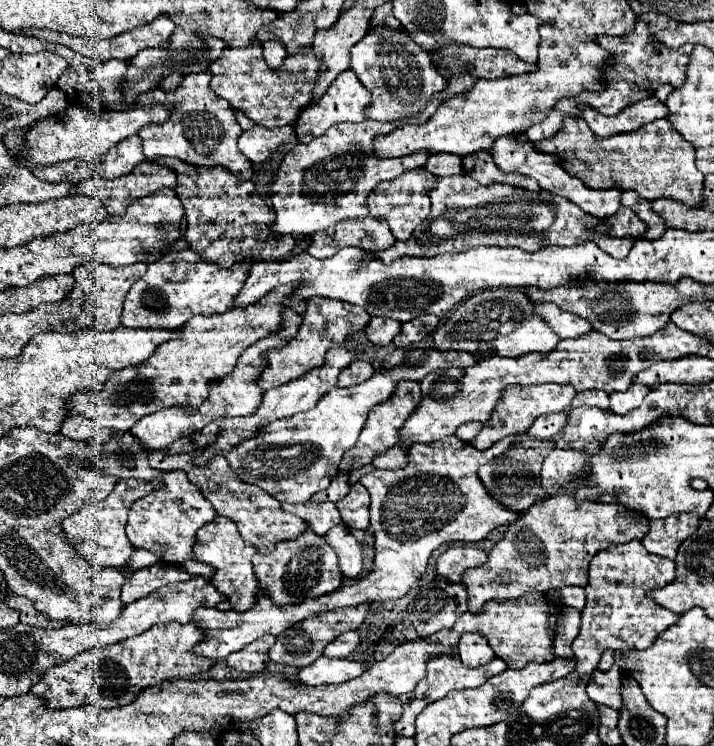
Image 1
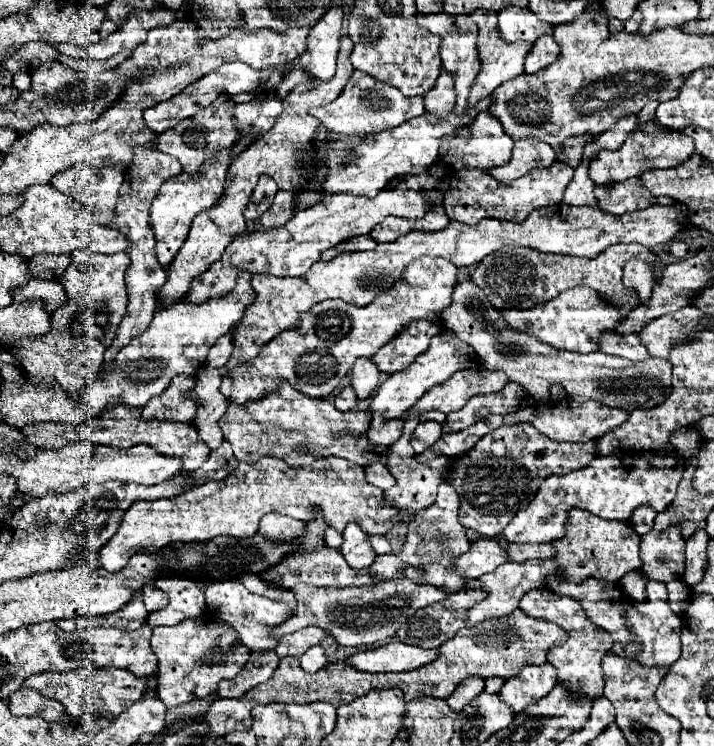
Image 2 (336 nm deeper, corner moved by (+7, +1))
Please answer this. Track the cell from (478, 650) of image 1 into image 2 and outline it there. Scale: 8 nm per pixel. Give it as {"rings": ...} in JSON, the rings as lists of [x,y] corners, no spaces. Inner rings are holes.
{"rings":[[[477,675],[461,681],[457,685],[457,689],[453,691],[453,695],[449,695],[449,699],[447,699],[449,707],[453,711],[461,711],[473,697],[477,697],[483,691],[483,687],[485,687],[485,681],[483,679],[477,679]]]}

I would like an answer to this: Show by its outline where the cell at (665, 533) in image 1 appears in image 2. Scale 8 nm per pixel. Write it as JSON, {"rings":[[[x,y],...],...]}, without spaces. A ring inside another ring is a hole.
{"rings":[[[681,527],[649,531],[649,535],[643,535],[641,561],[649,579],[663,583],[681,579],[685,573],[685,539],[681,539]]]}

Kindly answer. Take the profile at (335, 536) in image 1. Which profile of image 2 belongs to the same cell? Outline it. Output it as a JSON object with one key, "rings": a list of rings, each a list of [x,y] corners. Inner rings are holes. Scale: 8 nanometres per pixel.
{"rings":[[[349,523],[345,527],[341,553],[343,553],[345,561],[349,563],[349,567],[353,567],[353,569],[371,567],[375,561],[375,551],[369,545],[367,533],[363,533],[361,527],[357,527],[357,523]]]}

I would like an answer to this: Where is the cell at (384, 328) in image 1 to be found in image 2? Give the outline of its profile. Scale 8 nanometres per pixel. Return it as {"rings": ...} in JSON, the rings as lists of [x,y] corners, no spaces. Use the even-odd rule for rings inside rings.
{"rings":[[[357,359],[357,363],[351,369],[351,385],[357,393],[359,399],[365,399],[369,395],[373,395],[373,391],[379,385],[381,373],[377,371],[377,365],[373,363],[373,359]]]}

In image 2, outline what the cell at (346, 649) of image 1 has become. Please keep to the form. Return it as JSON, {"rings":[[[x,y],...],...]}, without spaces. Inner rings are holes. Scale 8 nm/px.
{"rings":[[[315,645],[311,647],[305,655],[301,655],[301,667],[307,671],[307,673],[315,673],[319,671],[321,667],[327,665],[327,655],[325,655],[325,649],[321,645]]]}

